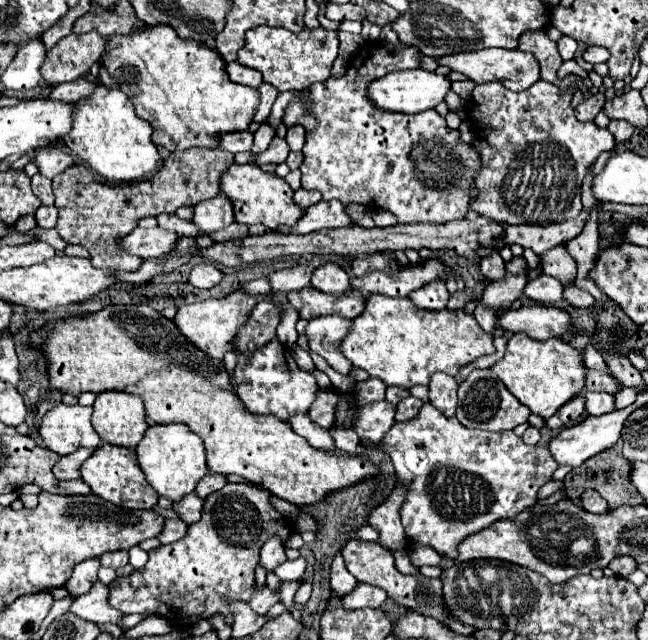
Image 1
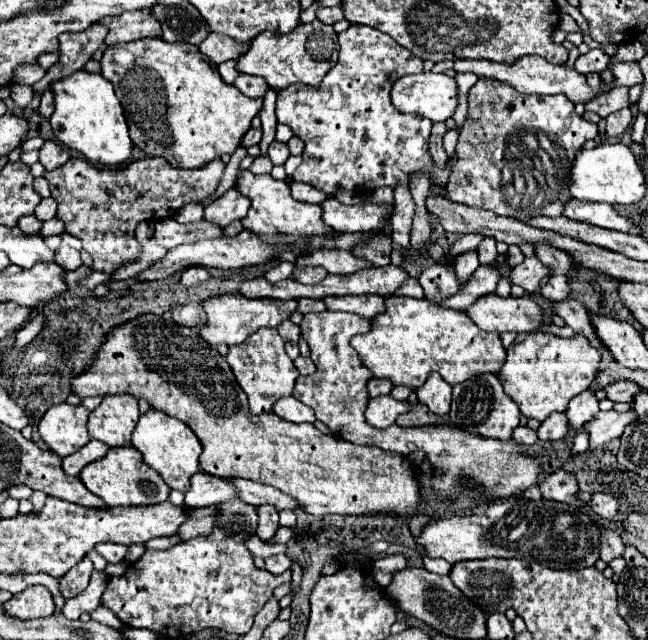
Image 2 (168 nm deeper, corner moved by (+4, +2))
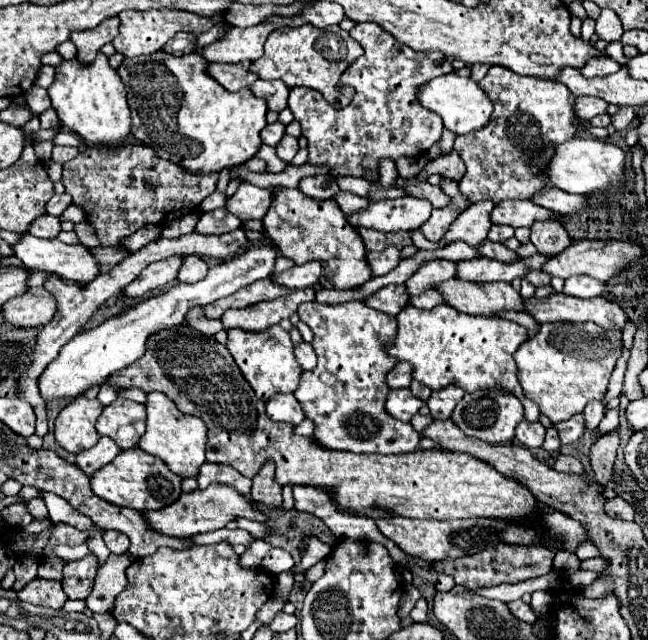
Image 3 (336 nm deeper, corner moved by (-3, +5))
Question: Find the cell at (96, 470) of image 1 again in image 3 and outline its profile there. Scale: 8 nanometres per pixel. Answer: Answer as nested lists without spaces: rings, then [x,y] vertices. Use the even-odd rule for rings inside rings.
[[[133,447],[121,451],[117,459],[113,459],[113,463],[99,469],[91,477],[91,489],[101,499],[119,507],[131,507],[137,511],[161,509],[177,501],[177,497],[181,495],[181,477],[171,473],[161,459],[141,451],[139,447]]]

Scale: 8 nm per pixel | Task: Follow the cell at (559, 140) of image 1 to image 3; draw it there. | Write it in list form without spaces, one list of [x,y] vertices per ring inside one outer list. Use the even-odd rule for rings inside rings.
[[[493,65],[487,71],[487,75],[479,81],[479,87],[493,101],[493,115],[481,131],[455,137],[453,147],[461,155],[467,167],[463,179],[457,183],[459,191],[471,203],[489,199],[497,205],[507,199],[533,199],[535,193],[541,193],[543,189],[549,187],[549,179],[545,179],[545,163],[549,163],[549,159],[553,157],[553,145],[565,143],[577,135],[579,119],[573,111],[571,91],[561,83],[523,77],[497,65]]]

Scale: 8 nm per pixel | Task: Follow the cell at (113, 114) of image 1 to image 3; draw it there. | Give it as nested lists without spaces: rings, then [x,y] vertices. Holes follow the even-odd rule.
[[[103,53],[97,59],[83,67],[77,59],[63,61],[57,67],[53,85],[47,89],[51,105],[59,115],[63,127],[75,131],[87,145],[95,147],[117,147],[131,135],[131,113],[127,105],[127,91],[115,69],[109,67]]]

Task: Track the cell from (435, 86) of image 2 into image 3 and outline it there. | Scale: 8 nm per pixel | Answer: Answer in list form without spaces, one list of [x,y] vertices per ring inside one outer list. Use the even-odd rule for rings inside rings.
[[[457,73],[439,75],[437,79],[431,79],[429,83],[417,87],[417,101],[425,109],[437,113],[443,119],[445,129],[451,129],[457,135],[465,135],[475,129],[481,129],[489,121],[489,115],[493,111],[493,103],[477,87],[477,83],[471,77],[459,77]]]

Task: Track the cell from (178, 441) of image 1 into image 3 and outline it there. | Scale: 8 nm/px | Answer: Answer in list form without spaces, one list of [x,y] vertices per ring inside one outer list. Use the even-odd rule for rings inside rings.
[[[149,393],[147,397],[147,431],[139,441],[139,447],[153,457],[165,461],[165,465],[179,475],[181,479],[197,477],[199,467],[205,463],[205,445],[207,445],[207,427],[201,419],[181,413],[175,403],[163,393]]]

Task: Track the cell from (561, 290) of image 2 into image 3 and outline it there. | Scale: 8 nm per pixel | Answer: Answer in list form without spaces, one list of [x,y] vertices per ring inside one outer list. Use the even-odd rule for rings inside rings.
[[[587,275],[565,279],[565,289],[563,289],[563,293],[571,297],[599,297],[603,291],[605,291],[605,283]]]

